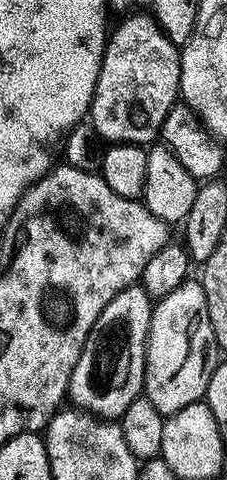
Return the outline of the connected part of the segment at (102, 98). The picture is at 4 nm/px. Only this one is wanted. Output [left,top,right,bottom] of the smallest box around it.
[91,19,181,146]

